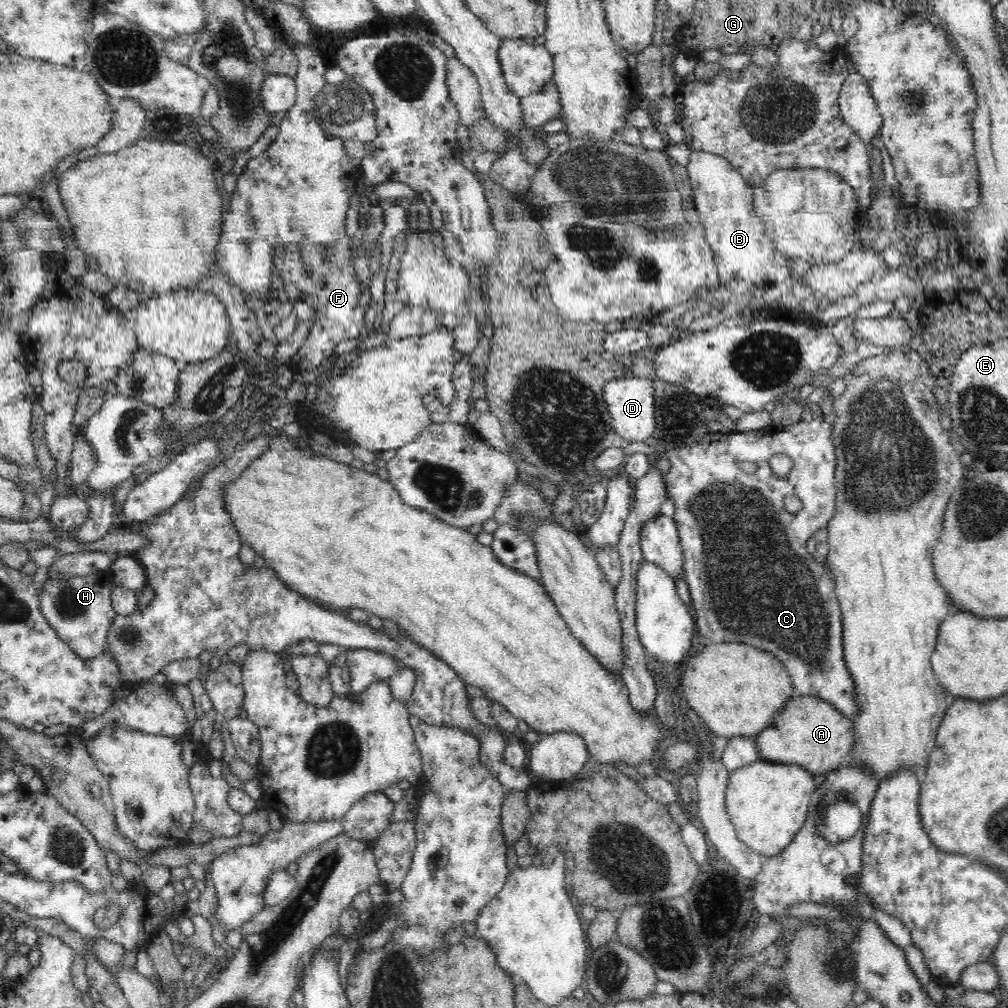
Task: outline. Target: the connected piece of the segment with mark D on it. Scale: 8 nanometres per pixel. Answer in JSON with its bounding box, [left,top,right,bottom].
[603,378,655,442]

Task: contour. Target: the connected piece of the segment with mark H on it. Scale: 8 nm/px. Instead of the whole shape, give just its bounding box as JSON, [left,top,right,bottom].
[38,567,116,660]

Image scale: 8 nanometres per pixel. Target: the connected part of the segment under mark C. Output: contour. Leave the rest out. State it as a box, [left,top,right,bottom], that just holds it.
[664,418,855,719]

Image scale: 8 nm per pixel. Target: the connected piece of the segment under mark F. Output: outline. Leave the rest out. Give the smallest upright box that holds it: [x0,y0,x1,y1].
[276,245,389,372]

